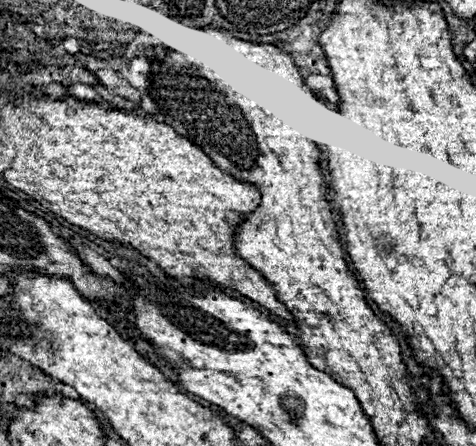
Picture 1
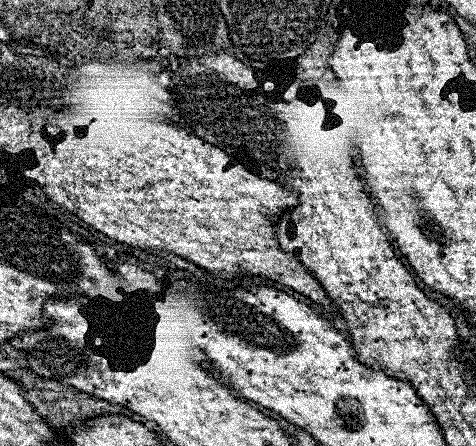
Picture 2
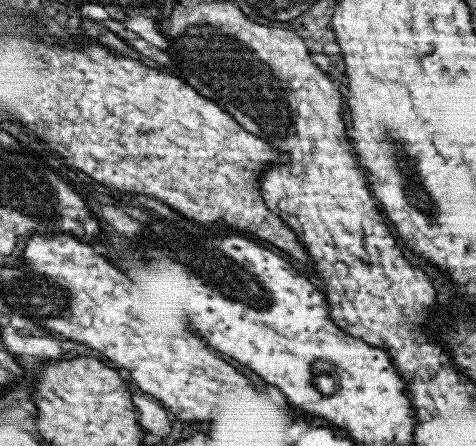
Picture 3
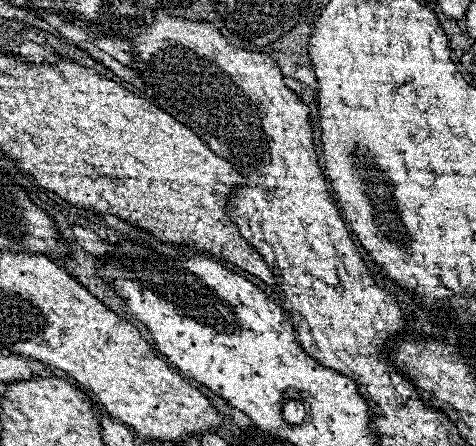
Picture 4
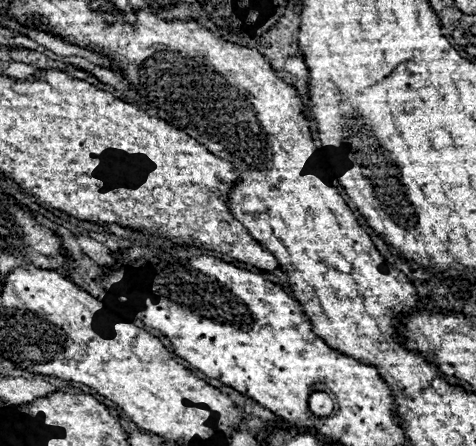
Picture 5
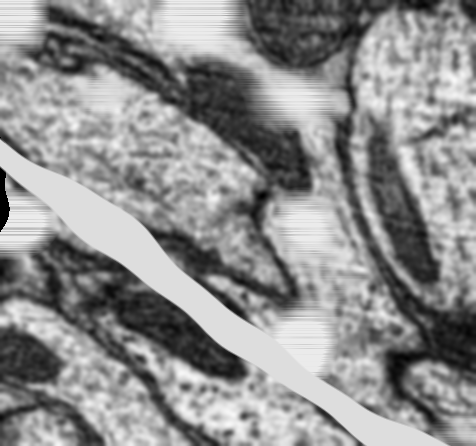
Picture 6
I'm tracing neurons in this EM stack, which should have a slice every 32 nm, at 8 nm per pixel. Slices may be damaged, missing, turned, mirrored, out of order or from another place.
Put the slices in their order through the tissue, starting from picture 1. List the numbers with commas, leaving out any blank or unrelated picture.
1, 2, 3, 4, 5, 6

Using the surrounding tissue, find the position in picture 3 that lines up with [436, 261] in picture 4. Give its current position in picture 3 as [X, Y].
[463, 231]

